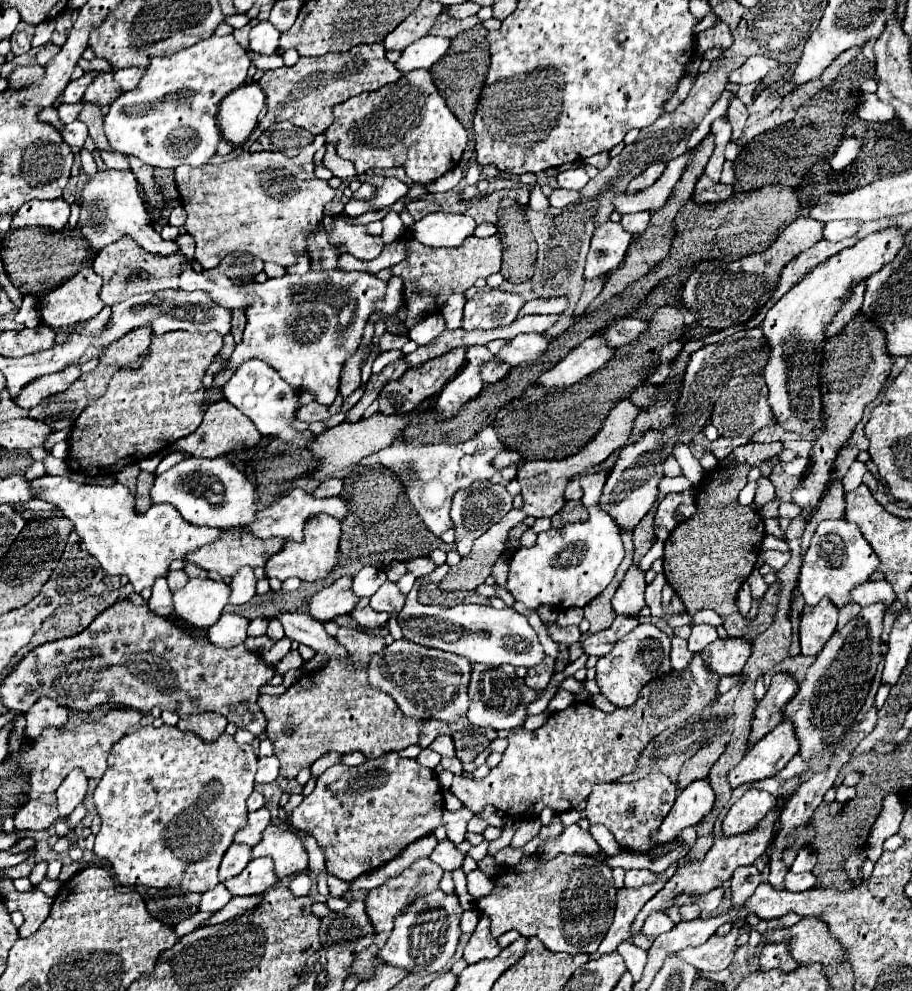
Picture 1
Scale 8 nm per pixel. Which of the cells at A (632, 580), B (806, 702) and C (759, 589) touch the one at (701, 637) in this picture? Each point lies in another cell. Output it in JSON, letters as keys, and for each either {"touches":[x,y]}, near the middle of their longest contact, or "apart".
{"A":"apart","B":"apart","C":"apart"}

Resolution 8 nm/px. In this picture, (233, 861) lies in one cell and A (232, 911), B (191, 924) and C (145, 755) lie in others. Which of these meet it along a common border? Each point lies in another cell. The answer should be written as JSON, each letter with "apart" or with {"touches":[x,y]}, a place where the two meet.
{"A":"apart","B":"apart","C":{"touches":[221,861]}}

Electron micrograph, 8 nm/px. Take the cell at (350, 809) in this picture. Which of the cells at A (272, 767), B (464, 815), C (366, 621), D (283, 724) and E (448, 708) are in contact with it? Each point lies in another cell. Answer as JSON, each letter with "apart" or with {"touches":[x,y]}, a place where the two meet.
{"A":"apart","B":{"touches":[443,816]},"C":"apart","D":{"touches":[383,754]},"E":"apart"}

